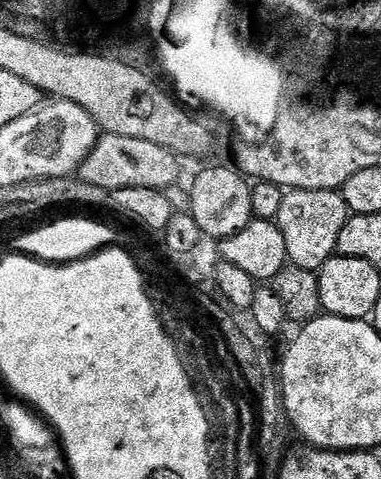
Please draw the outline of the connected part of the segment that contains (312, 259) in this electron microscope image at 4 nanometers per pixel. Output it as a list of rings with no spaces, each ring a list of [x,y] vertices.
[[[291,190],[288,191],[276,218],[279,232],[287,243],[289,262],[299,268],[318,271],[337,254],[339,232],[349,222],[351,211],[340,190]]]

